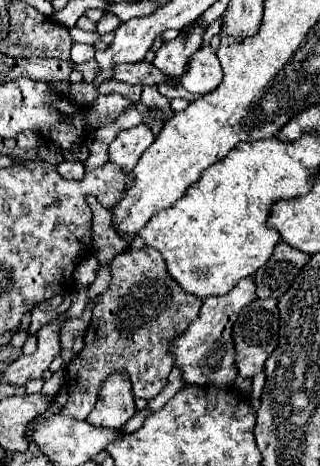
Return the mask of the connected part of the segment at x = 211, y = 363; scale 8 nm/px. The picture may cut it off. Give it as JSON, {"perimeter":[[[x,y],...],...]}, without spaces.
{"perimeter":[[[251,277],[241,279],[227,295],[217,295],[209,297],[203,301],[199,317],[187,327],[187,331],[177,337],[171,343],[171,353],[175,355],[175,363],[183,371],[183,381],[185,383],[195,383],[195,385],[213,385],[213,387],[231,387],[235,377],[237,377],[237,367],[235,367],[235,349],[233,349],[233,339],[231,339],[231,327],[237,319],[237,313],[255,299],[255,283]]]}

